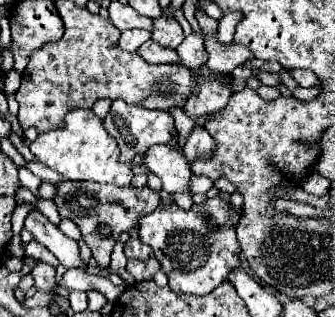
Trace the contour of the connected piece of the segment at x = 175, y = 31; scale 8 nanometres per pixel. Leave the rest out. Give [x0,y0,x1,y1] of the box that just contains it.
[152,17,184,49]

